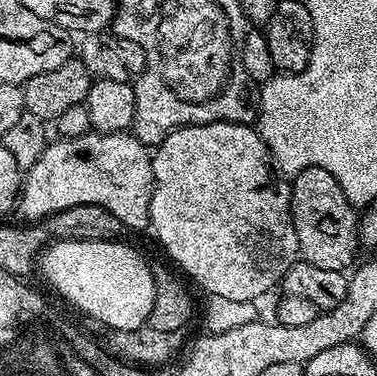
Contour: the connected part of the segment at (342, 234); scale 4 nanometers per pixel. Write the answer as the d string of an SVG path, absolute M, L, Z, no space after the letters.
M304 168L292 179L288 186L290 192L290 215L296 228L298 253L301 261L316 268L332 268L333 270L349 271L355 265L354 256L360 251L358 240L359 211L344 196L344 188L336 184L336 176L324 172L324 168Z

